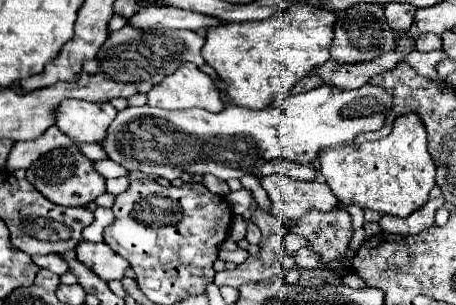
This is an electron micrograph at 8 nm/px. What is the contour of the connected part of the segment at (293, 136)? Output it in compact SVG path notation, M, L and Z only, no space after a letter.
M320 86L314 90L308 90L298 96L288 96L284 100L276 100L268 104L262 110L250 110L242 106L230 106L224 108L222 112L208 112L202 108L194 110L162 110L162 108L152 108L152 106L142 106L142 108L124 108L116 114L112 124L108 126L106 138L100 142L102 150L108 154L108 158L120 166L124 166L128 172L140 172L146 178L180 178L180 172L192 174L192 176L206 176L212 174L220 180L230 180L230 178L242 178L246 174L252 174L252 164L254 164L254 174L258 174L260 166L268 160L276 158L286 158L298 164L308 164L314 166L314 160L320 150L352 142L356 134L362 132L372 132L382 128L384 116L390 110L392 100L386 94L386 90L378 86L362 86L350 92L338 92L338 88L330 86Z

